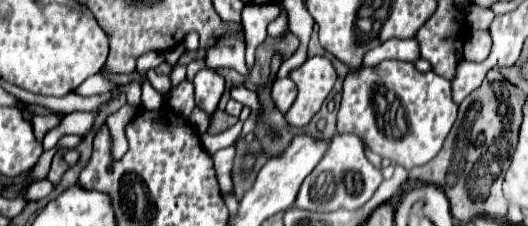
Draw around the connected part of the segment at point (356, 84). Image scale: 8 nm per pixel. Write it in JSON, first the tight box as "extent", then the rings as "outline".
{"extent":[337,60,457,170],"outline":[[[385,60],[385,64],[347,74],[337,132],[357,134],[381,158],[389,158],[393,164],[411,170],[437,156],[455,118],[457,104],[451,98],[449,80],[433,72],[423,74],[411,62]]]}

